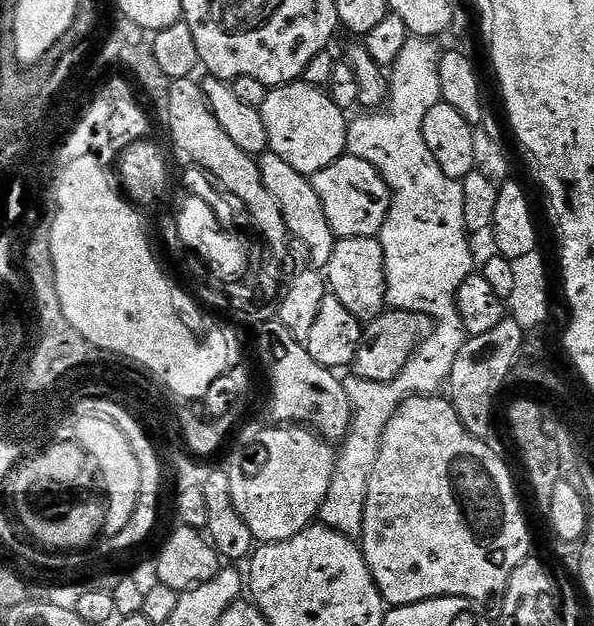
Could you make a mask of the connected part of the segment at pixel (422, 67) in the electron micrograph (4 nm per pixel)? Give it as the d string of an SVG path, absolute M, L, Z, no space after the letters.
M410 35L407 46L403 46L403 51L399 58L395 58L388 73L389 99L383 110L370 115L373 117L369 120L369 128L350 127L345 143L348 155L363 158L363 162L371 162L371 166L375 166L383 182L387 182L393 197L379 233L385 259L385 303L390 309L399 312L418 312L434 323L432 334L417 347L417 352L409 359L407 366L403 366L401 373L391 382L380 384L356 378L344 381L347 398L351 398L353 421L343 441L345 449L342 452L340 449L336 457L331 486L327 490L327 498L321 504L319 520L325 527L354 538L360 537L363 530L367 486L381 449L381 439L387 422L391 422L401 403L410 396L435 396L448 385L455 358L459 358L459 350L463 350L467 339L456 306L457 291L464 280L475 272L473 248L469 245L471 233L465 226L463 214L463 186L460 180L452 180L447 178L447 174L443 174L439 162L431 158L431 150L427 150L427 141L423 139L423 118L427 118L431 106L442 103L439 62L443 48L437 43L432 36Z

